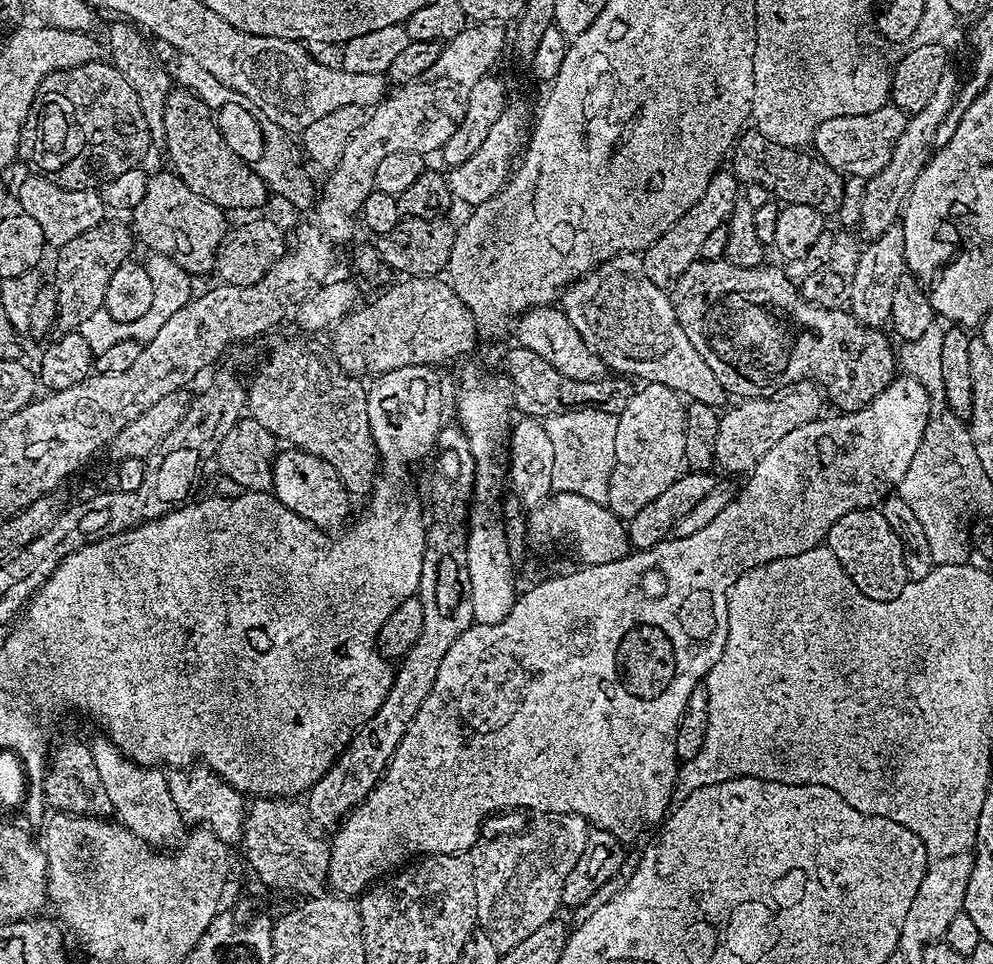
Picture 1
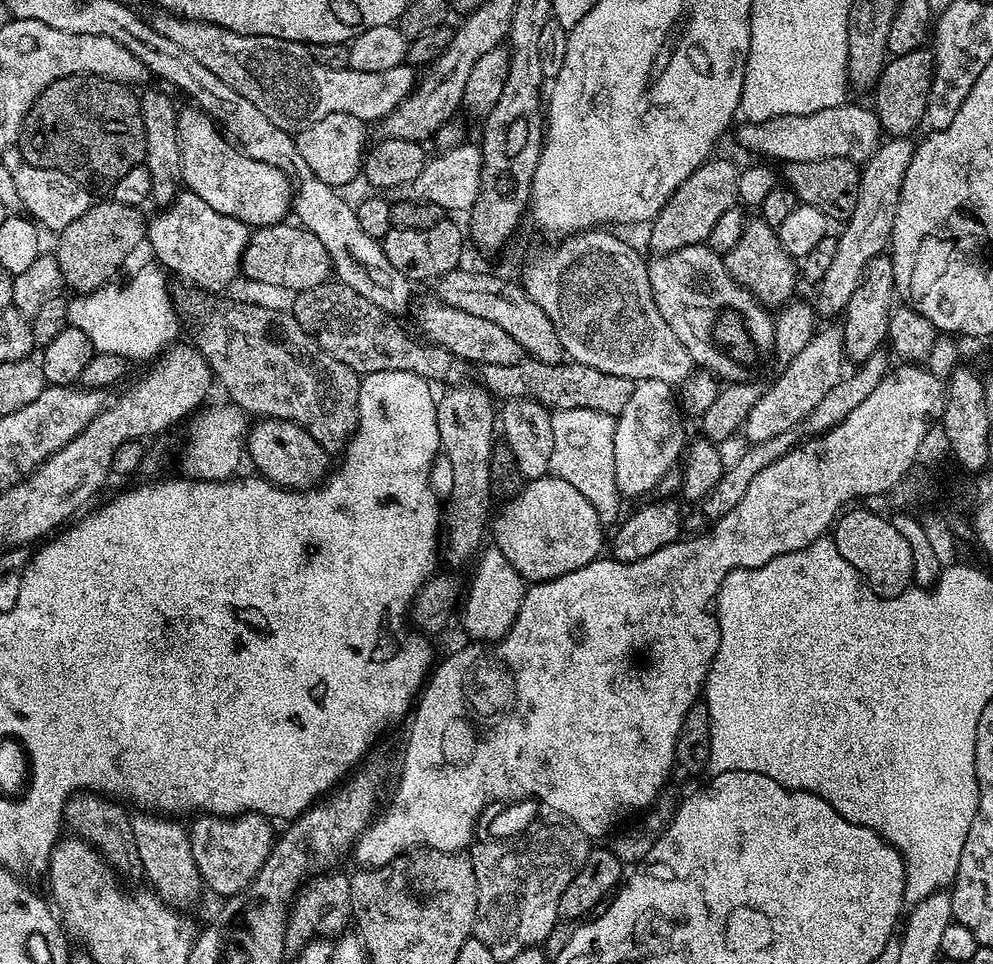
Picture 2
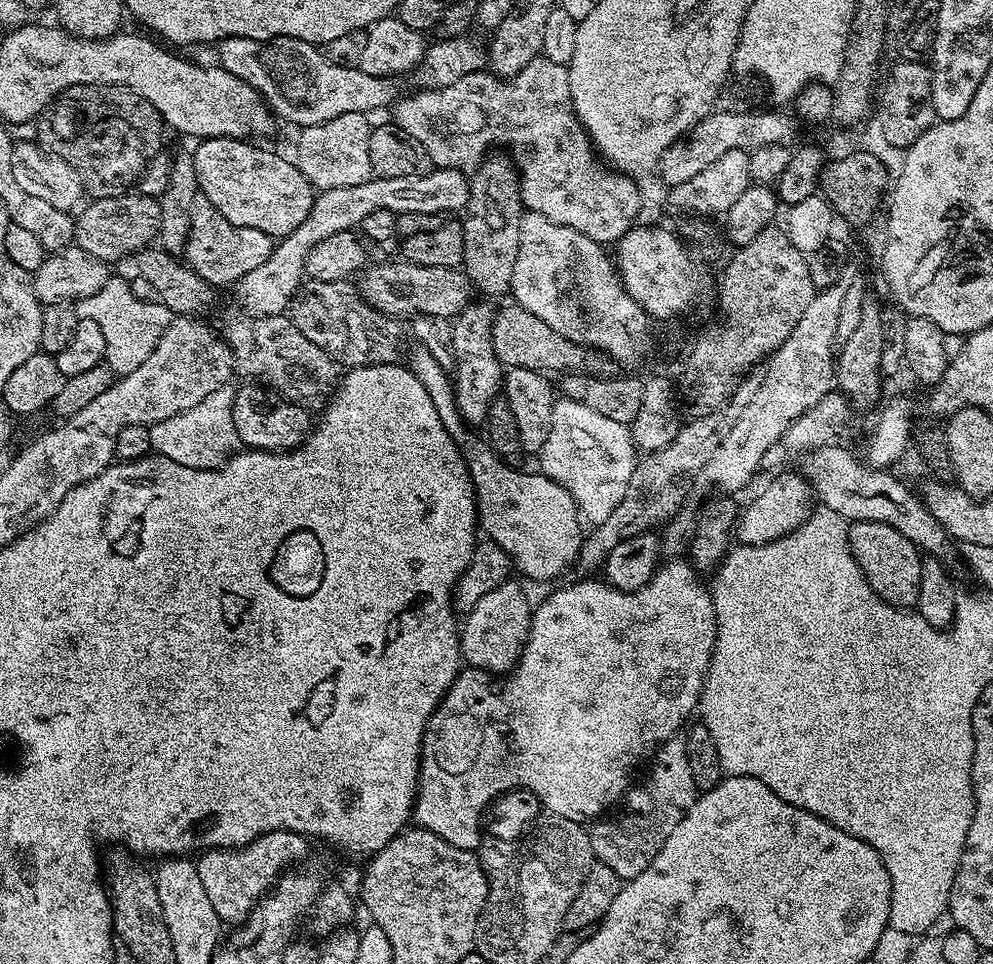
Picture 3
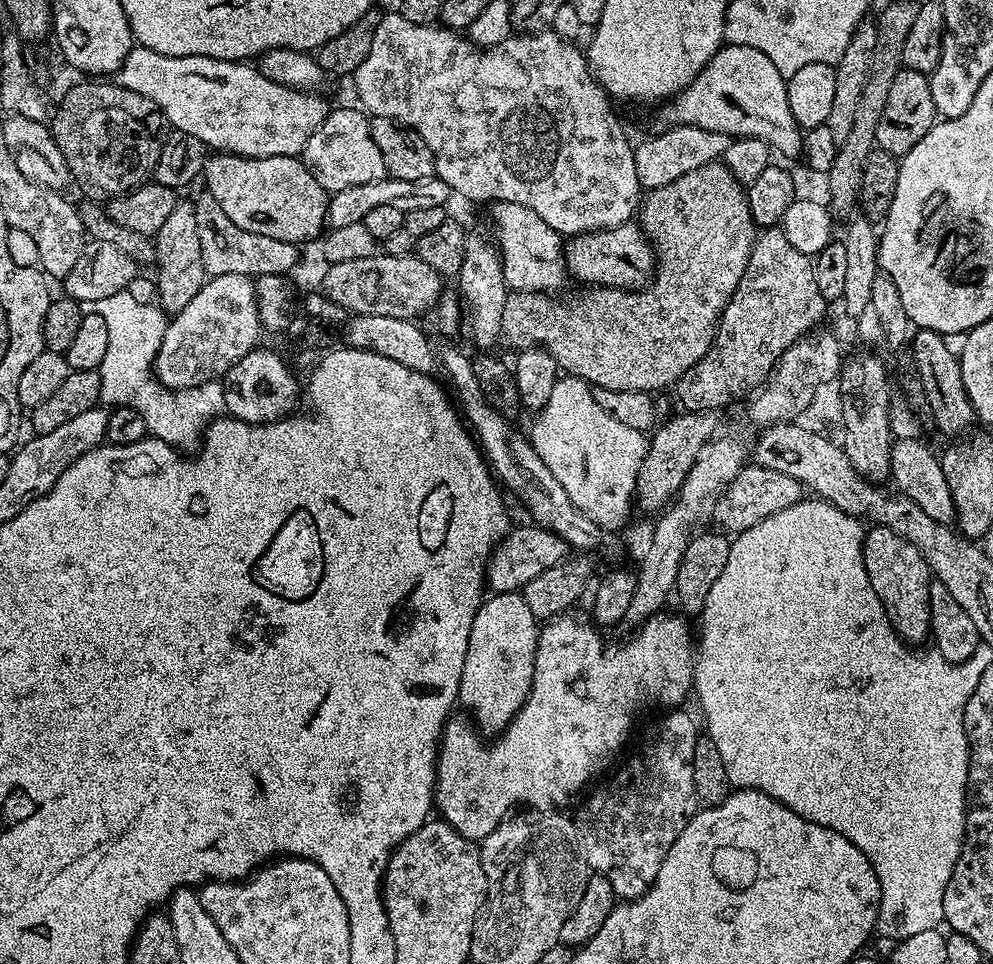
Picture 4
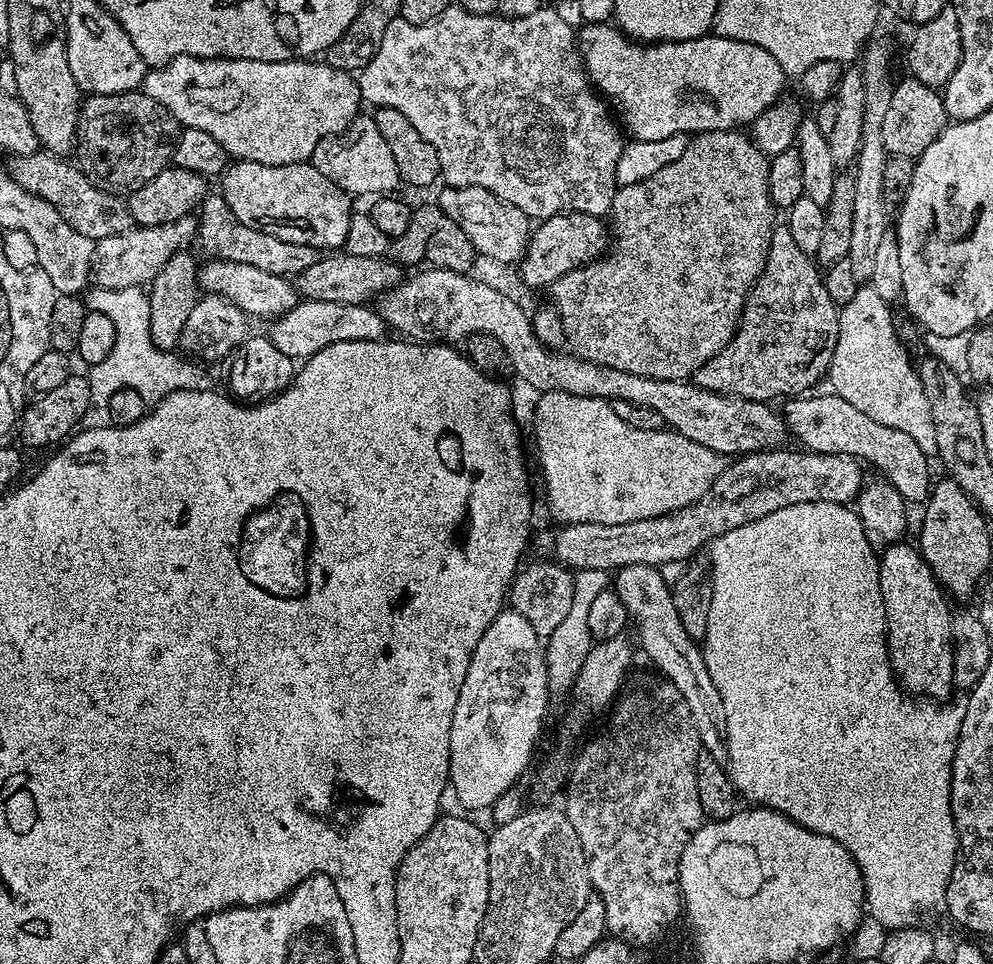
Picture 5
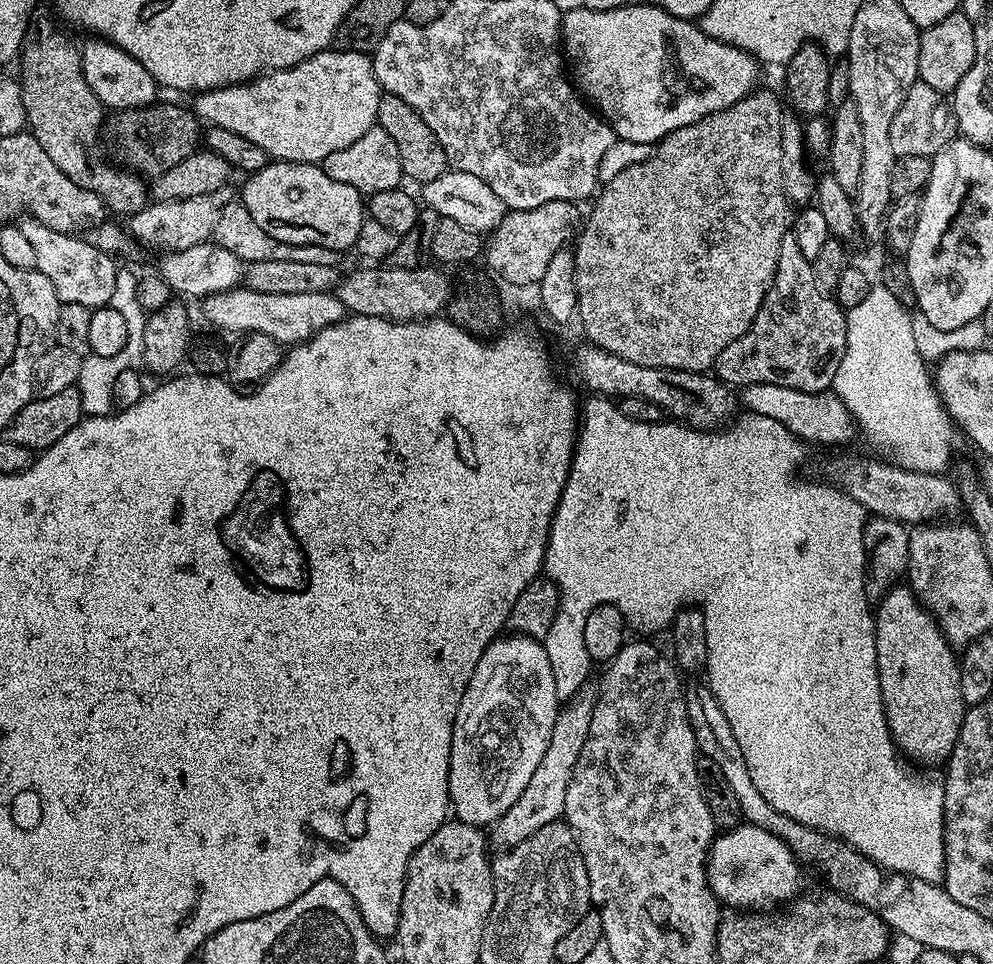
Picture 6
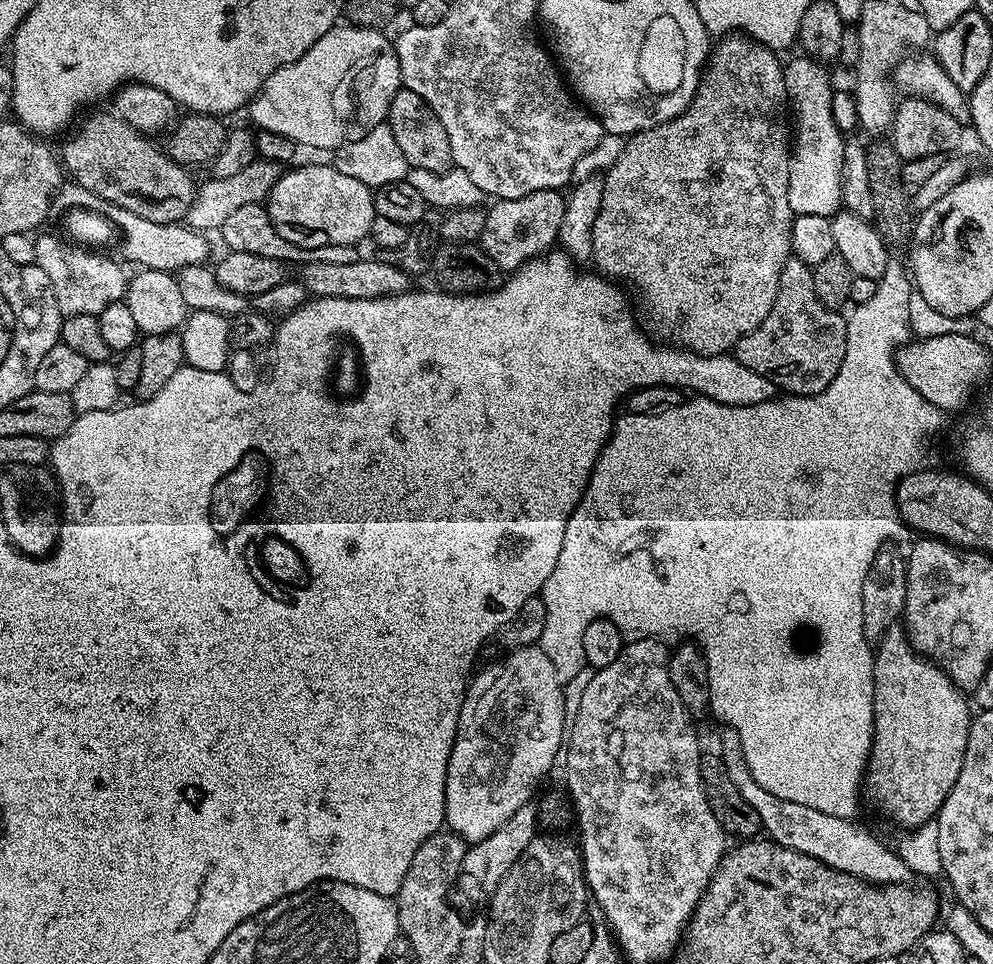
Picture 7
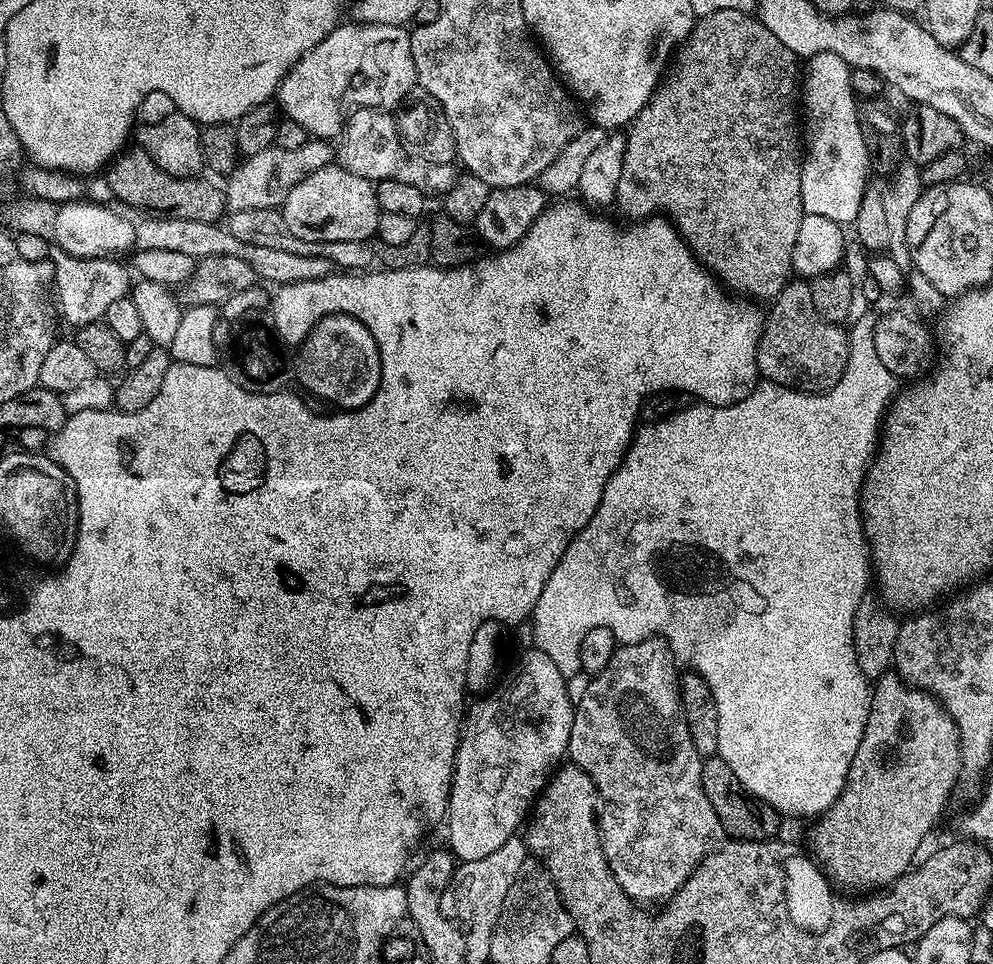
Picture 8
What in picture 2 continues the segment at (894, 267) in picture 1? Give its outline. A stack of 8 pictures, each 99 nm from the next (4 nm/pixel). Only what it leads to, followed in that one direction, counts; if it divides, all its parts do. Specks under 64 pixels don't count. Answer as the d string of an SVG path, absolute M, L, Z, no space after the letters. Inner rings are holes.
M884 254L875 256L866 266L858 282L858 290L850 294L850 302L842 313L844 355L849 361L862 362L866 358L877 355L883 349L880 347L885 347L895 296L896 283L891 259Z

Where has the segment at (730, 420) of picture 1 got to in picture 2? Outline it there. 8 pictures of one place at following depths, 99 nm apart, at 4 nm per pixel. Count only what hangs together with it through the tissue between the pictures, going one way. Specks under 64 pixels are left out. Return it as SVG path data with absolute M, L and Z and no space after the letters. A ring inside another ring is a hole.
M832 322L829 328L821 327L808 341L806 348L785 366L781 375L764 389L754 408L750 410L742 427L742 435L748 444L766 442L770 438L788 436L791 428L803 425L805 418L845 379L844 329L839 323Z

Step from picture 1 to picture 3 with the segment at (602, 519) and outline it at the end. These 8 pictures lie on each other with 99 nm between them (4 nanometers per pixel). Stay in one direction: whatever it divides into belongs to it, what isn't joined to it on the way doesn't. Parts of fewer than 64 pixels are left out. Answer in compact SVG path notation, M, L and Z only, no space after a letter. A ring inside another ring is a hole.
M421 346L414 347L406 356L407 367L426 386L442 426L460 449L468 475L472 477L472 489L476 492L476 514L478 528L487 539L494 541L513 562L515 571L532 580L552 580L560 576L580 558L580 546L585 533L580 532L582 517L574 498L558 482L539 471L524 472L512 468L498 454L479 431L473 430L462 418L456 401L456 389L450 372L438 364L430 351Z

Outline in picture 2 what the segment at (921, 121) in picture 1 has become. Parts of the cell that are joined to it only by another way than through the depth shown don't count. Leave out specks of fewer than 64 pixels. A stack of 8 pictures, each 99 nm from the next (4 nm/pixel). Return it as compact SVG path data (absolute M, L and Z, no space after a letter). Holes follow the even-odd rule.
M888 138L863 161L854 214L843 225L844 233L839 233L836 241L834 262L830 270L826 270L826 278L822 278L815 289L817 292L814 307L821 317L836 318L843 313L850 302L850 294L858 290L858 282L868 263L889 247L894 230L894 218L898 214L902 182L906 178L906 170L912 161L913 151L914 144L911 139Z

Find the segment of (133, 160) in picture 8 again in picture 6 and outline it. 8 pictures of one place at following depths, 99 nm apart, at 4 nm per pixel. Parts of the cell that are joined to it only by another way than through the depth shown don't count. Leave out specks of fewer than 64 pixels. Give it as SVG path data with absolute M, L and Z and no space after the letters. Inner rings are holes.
M38 16L35 17L28 35L24 37L24 47L20 49L18 57L18 65L20 64L18 79L22 90L22 106L26 110L28 119L27 131L31 132L34 138L38 138L38 146L46 150L54 166L58 166L58 170L62 170L66 178L70 178L72 182L78 182L78 186L98 194L109 213L131 214L140 211L149 203L149 185L148 188L144 185L146 180L143 175L123 166L117 166L111 159L108 161L104 157L104 152L100 149L100 136L102 140L102 129L106 124L106 109L103 102L94 94L94 90L90 90L90 86L86 84L80 65L80 48L68 41L66 33L56 29L56 24L50 17Z

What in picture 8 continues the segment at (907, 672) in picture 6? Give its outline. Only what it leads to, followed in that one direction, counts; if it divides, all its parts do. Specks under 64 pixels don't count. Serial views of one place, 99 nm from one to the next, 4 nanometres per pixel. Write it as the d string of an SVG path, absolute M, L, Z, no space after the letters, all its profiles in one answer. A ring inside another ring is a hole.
M892 670L875 681L870 691L872 701L866 730L862 734L862 742L858 742L854 762L850 762L844 789L822 815L815 817L813 824L816 825L808 836L812 843L810 855L820 871L837 889L852 894L883 890L913 867L916 851L939 822L956 788L956 780L958 784L961 779L960 735L956 723L936 697L912 687Z

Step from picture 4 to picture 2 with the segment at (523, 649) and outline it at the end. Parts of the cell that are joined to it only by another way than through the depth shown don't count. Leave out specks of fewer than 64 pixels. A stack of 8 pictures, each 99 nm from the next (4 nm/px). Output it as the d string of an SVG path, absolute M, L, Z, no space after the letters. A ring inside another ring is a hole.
M495 550L486 552L479 557L481 560L476 568L476 577L473 578L472 584L470 580L462 600L464 628L476 642L503 640L518 618L518 610L522 606L526 591L526 581L514 570L514 566L510 566L510 562L506 562L502 553Z

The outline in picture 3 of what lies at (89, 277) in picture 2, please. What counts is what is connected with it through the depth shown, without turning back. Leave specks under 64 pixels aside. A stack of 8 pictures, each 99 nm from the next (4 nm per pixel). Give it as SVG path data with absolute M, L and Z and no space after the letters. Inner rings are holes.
M121 194L104 196L100 200L89 199L87 203L79 209L80 217L77 215L74 220L74 244L96 260L113 262L112 260L120 260L123 256L131 257L140 249L149 247L159 237L162 210L159 199L155 196Z

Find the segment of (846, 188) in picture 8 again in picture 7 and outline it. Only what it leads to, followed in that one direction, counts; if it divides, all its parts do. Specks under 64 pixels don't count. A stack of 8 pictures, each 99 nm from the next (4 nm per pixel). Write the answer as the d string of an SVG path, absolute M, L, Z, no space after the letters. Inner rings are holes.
M806 54L784 64L784 77L791 115L794 117L794 159L790 166L790 210L793 217L806 214L833 217L842 208L844 185L844 145L846 136L840 133L841 125L832 116L834 86L828 81L825 65Z

